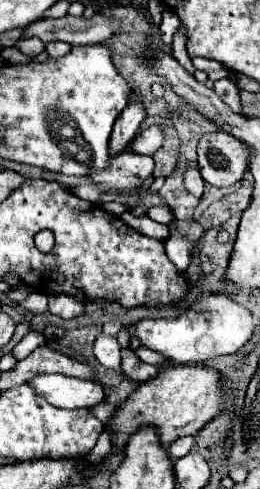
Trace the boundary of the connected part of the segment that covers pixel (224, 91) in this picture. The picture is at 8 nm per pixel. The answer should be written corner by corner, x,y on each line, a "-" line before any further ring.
219,79
215,81
215,93
221,97
221,101
231,107
235,113
241,113
241,103
239,103
239,89
233,81
229,79

